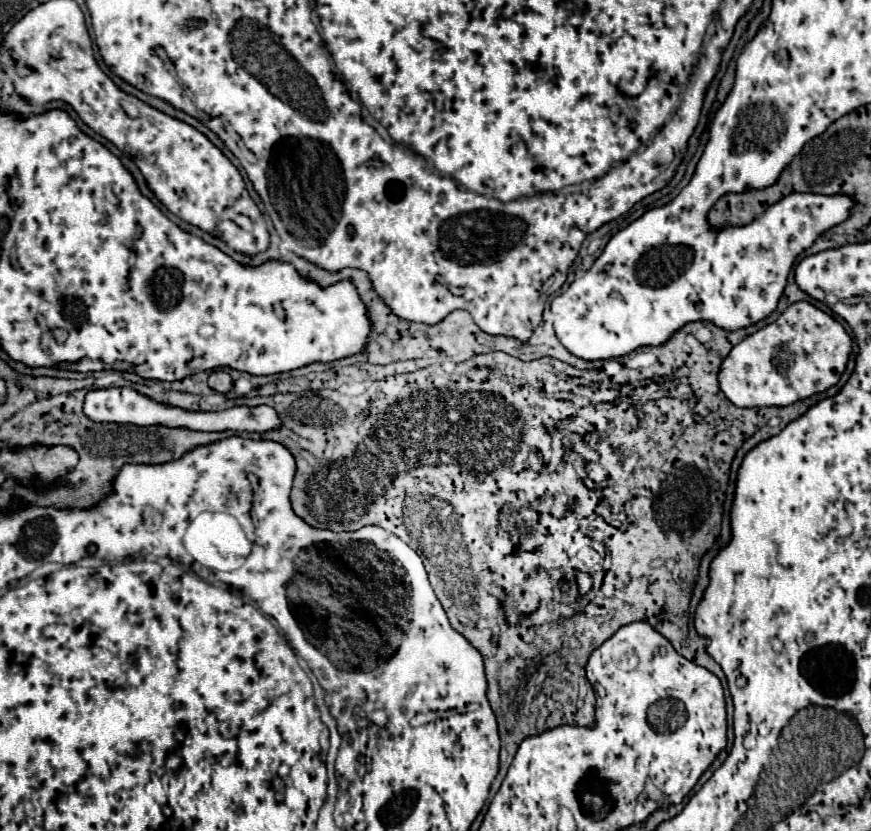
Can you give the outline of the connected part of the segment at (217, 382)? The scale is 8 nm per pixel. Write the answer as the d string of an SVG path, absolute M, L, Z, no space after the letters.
M214 371L208 379L208 385L218 391L218 393L230 393L234 389L234 383L232 383L232 377L224 371Z

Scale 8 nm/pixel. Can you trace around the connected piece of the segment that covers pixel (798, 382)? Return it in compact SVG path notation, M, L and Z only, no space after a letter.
M798 301L774 323L732 347L720 365L720 389L736 407L784 407L836 385L850 351L852 339L834 317L808 301Z

